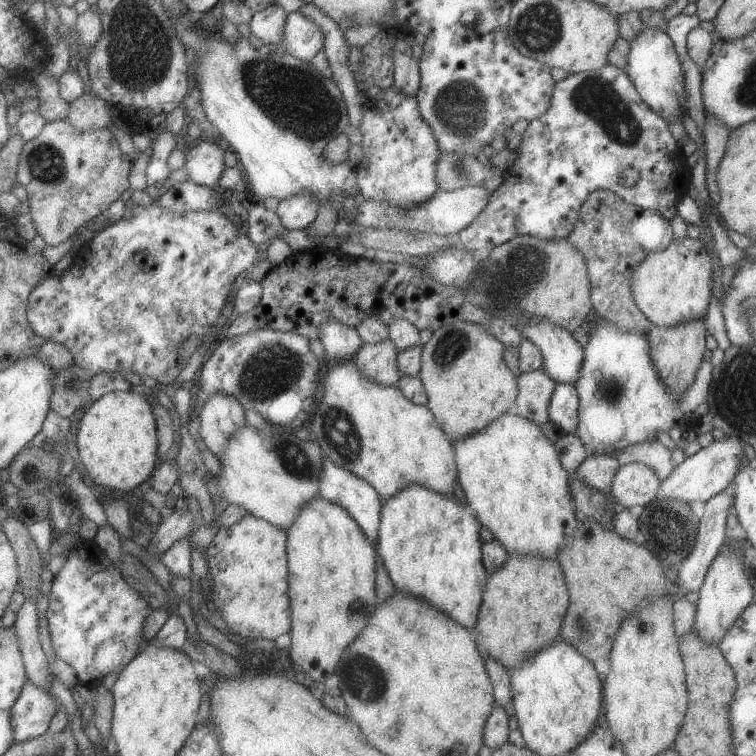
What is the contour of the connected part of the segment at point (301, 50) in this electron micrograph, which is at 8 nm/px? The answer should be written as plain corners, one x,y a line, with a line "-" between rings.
301,11
288,13
282,47
292,56
310,61
323,50
324,36
318,24
304,16

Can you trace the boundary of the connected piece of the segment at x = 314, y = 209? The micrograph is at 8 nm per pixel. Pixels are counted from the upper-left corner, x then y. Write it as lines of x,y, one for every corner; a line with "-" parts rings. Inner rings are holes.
300,192
292,198
281,200
277,207
277,213
284,228
289,231
305,230
316,220
318,209
318,200
312,194

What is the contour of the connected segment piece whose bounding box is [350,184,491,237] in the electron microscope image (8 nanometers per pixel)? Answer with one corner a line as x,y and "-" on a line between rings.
484,184
467,186
458,190
443,191
438,189
436,196
426,200
424,204
418,204
414,208
392,208
386,202
376,202
376,200
366,200
362,197
358,199
358,210
351,218
353,224
358,224
366,229
406,230
408,232
434,232
438,236
457,236
460,231
470,226
476,216
486,208
491,193
484,188

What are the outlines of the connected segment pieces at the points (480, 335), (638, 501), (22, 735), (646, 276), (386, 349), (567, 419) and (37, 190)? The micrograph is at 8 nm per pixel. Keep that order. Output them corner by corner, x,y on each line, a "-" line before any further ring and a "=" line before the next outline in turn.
454,321
441,326
432,333
432,337
423,345
421,369
419,377
424,383
427,394
427,407
434,414
440,428
451,443
475,432
482,432
488,424
504,416
512,404
516,402
518,394
517,377
504,360
505,344
498,338
486,332
480,324
=
645,464
621,465
612,482
609,496
620,508
644,507
657,498
660,483
654,470
=
26,679
20,698
10,710
14,743
38,738
49,732
50,720
58,707
54,696
=
674,238
662,252
652,252
632,276
636,306
654,325
674,328
678,324
705,320
712,298
712,260
702,239
=
392,339
376,344
362,343
362,348
356,354
354,361
358,372
368,380
382,386
397,386
401,372
398,368
399,350
=
557,384
549,402
549,422
559,434
574,435
579,424
576,385
=
65,119
47,122
36,138
24,144
17,168
17,182
28,192
34,233
42,236
48,246
58,246
66,242
86,222
108,212
111,204
120,199
124,190
130,188
128,174
133,163
134,160
122,153
118,140
109,127
80,132

